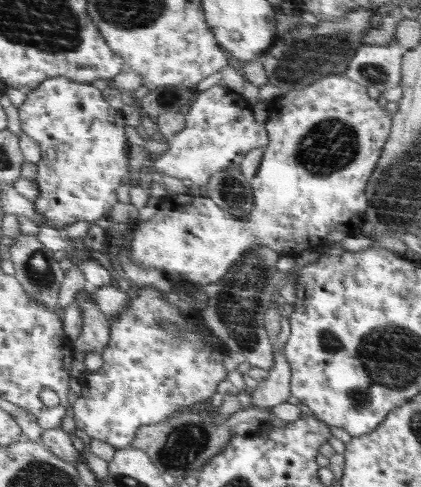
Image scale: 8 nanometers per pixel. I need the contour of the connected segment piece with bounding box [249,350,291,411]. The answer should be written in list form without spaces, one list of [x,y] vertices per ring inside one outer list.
[[[273,351],[275,359],[267,378],[254,390],[249,390],[252,404],[259,411],[272,409],[290,398],[291,368],[285,351]]]

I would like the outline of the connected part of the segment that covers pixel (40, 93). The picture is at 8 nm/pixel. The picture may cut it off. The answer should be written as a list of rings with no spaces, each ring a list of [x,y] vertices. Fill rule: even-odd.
[[[60,75],[45,79],[38,88],[27,94],[18,112],[23,133],[37,141],[41,147],[41,159],[36,163],[35,178],[40,194],[33,205],[35,211],[45,218],[45,224],[60,230],[75,222],[93,222],[106,216],[106,212],[116,202],[116,188],[128,172],[123,112],[116,112],[116,108],[108,106],[102,98],[102,92],[91,83],[70,80]]]

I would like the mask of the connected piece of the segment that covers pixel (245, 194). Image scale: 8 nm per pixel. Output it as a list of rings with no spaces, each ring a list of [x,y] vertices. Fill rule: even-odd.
[[[238,166],[215,172],[203,194],[237,218],[248,216],[254,207],[253,188]]]

